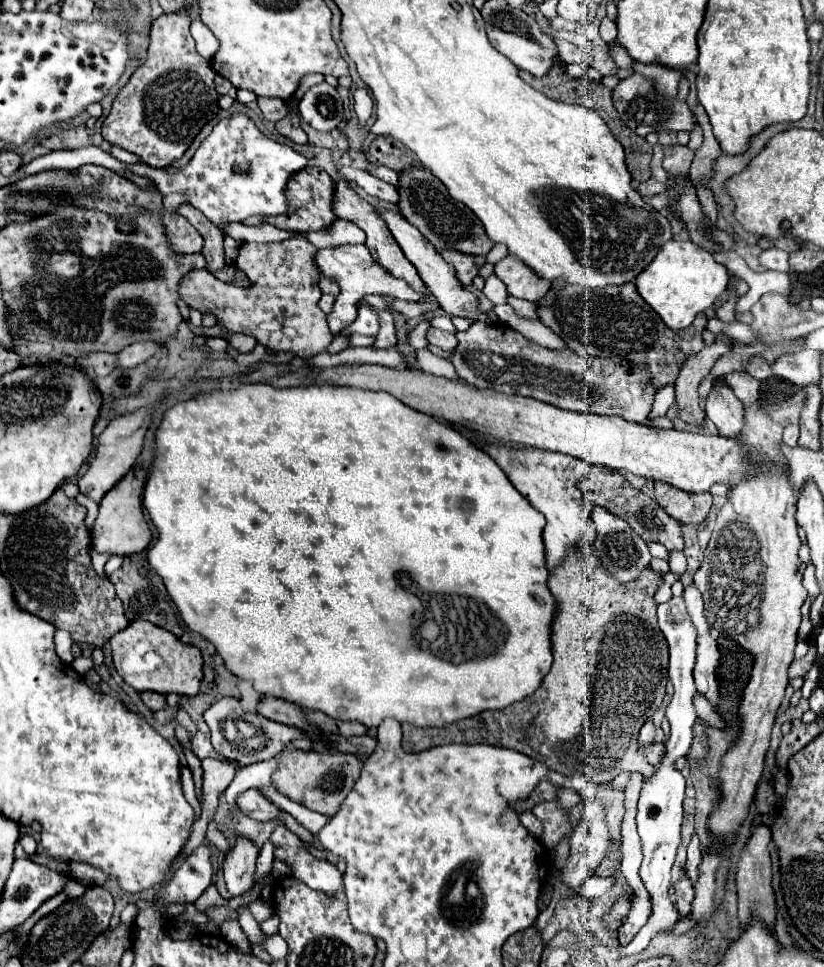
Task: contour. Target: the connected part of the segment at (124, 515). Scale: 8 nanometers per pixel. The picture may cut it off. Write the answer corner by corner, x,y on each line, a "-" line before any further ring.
131,469
99,503
99,515
95,519
95,525
91,529
91,545
97,553
107,553
107,555
121,555
129,557
135,553
141,553
149,541
151,541
151,531
149,525
143,517
141,511
141,491
145,483
145,471
135,471

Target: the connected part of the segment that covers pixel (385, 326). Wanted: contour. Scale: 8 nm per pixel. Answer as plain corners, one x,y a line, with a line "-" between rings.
383,310
379,311
379,320
381,321
381,327
377,337
375,337
373,347
375,349
389,349
397,343
394,319
388,311

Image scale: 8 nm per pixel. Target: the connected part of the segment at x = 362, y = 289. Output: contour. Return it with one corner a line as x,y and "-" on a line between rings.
339,245
339,247
327,247
327,249
317,249
315,255
315,263
321,271
321,275
333,279
339,283
341,293
337,295
337,301
331,309
331,313
327,315
327,323
333,335
337,335
343,327
351,325
355,321
357,315
357,303
367,295
367,293
375,293
375,295
393,295
395,299
405,299
405,301
419,301
421,297
407,287
407,283
403,279
391,277
387,271
383,271
383,267
379,267
371,253
367,251
365,245

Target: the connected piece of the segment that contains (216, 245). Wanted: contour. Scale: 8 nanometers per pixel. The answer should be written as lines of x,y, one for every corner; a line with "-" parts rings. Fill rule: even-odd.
181,205
179,215
183,215
185,219
189,219
191,225
195,225
195,229
203,235
205,245
203,245
203,257
207,261
207,271
219,271
225,267
225,257
223,257
223,233
219,227
211,225
207,217
203,217
203,213
191,205

